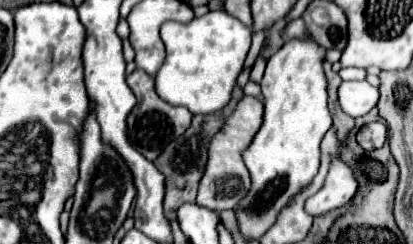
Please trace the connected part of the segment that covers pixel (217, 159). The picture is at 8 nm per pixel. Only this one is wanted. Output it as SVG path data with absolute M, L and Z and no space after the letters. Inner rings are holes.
M244 96L234 114L226 120L222 130L212 138L210 142L210 158L206 164L206 172L200 180L198 188L198 204L204 208L210 208L214 212L220 210L232 210L238 206L238 202L244 198L244 194L250 190L250 176L242 160L242 152L252 144L256 132L262 126L262 116L264 116L264 104L260 98L254 96Z

